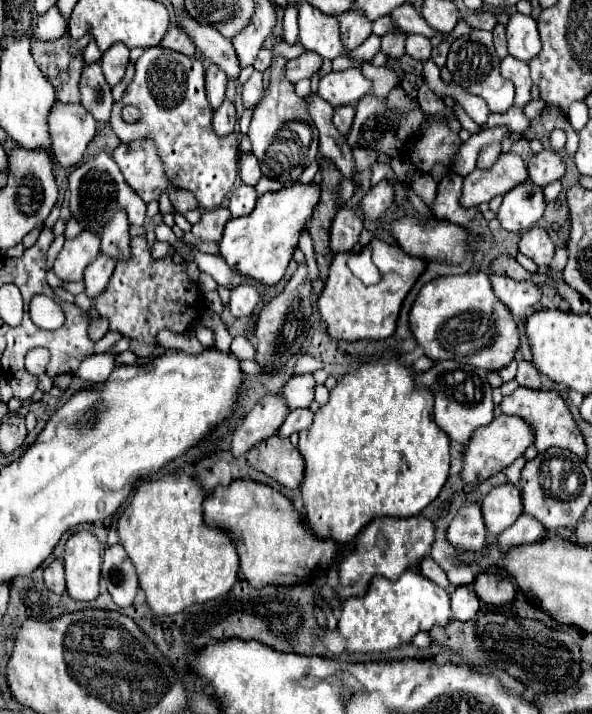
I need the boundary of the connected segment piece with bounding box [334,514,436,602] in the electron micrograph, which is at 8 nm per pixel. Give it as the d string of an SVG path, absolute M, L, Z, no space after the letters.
M410 516L410 518L376 518L368 524L362 534L356 538L354 548L342 558L338 564L338 578L340 586L334 588L336 600L344 602L354 596L364 596L368 590L368 582L374 576L384 576L390 580L398 580L400 574L412 564L424 558L434 542L434 524L424 516Z

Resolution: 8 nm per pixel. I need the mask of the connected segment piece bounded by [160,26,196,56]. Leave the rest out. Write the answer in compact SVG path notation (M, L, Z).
M170 26L170 28L168 28L168 32L166 32L166 36L162 38L160 46L162 46L162 48L176 50L176 52L186 54L186 56L194 56L194 52L196 52L192 40L190 40L178 26Z

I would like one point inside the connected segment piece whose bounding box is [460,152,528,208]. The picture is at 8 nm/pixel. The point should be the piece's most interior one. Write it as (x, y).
(480, 185)

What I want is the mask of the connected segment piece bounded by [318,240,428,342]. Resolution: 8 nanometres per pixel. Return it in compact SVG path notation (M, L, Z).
M382 240L374 242L374 264L378 266L382 278L378 284L364 286L348 268L346 254L336 254L334 262L330 266L328 280L324 284L324 292L318 298L318 312L322 320L328 324L328 332L332 338L338 340L384 340L392 336L396 330L400 306L414 286L414 282L420 278L420 274L426 270L428 262L420 262L420 258L412 258L410 254L404 254L400 246L388 244Z

